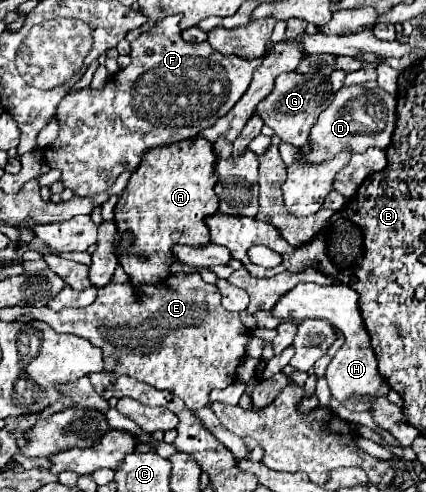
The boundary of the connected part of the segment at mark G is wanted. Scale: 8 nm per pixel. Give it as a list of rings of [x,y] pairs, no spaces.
[[[283,73],[277,77],[273,93],[257,105],[255,113],[263,119],[265,125],[275,129],[281,141],[293,147],[301,147],[307,143],[307,137],[309,137],[307,131],[317,123],[317,117],[325,111],[325,105],[329,105],[329,99],[333,99],[329,77]]]

